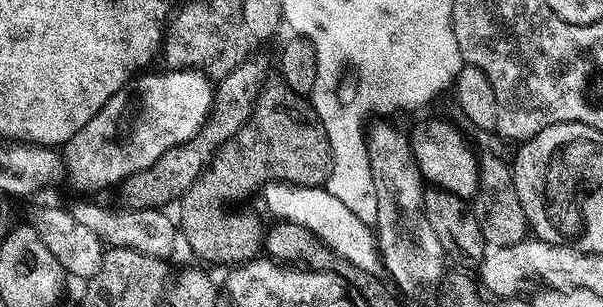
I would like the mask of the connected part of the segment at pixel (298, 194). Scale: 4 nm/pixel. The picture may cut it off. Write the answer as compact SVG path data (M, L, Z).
M271 182L265 187L264 194L266 210L271 214L271 219L303 225L331 249L338 251L340 256L354 263L366 262L366 254L362 251L361 225L353 222L353 215L343 208L340 200L336 200L336 196L332 196L329 190L316 186L292 186L284 182Z

